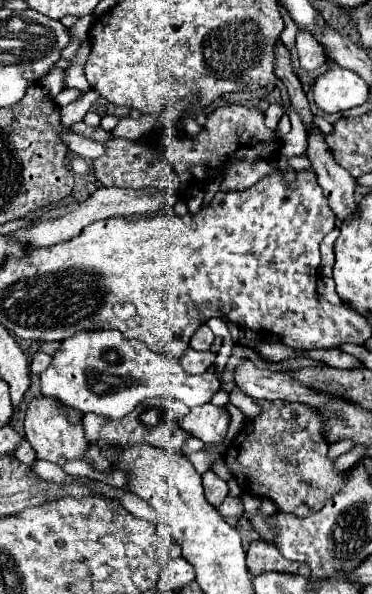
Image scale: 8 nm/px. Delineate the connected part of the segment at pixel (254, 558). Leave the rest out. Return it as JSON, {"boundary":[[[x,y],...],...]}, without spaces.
{"boundary":[[[252,541],[248,551],[246,551],[246,565],[252,575],[262,575],[268,571],[276,573],[298,573],[298,575],[308,575],[306,565],[284,561],[276,549],[276,545],[268,541]]]}

